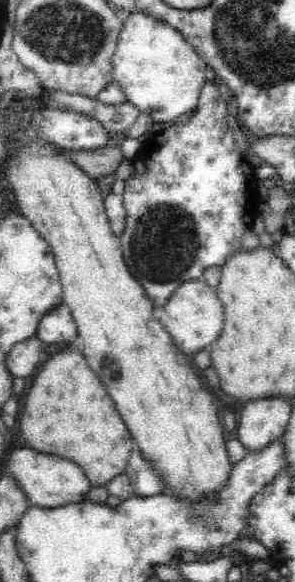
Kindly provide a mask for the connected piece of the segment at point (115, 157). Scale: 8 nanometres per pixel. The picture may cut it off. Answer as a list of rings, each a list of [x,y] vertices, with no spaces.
[[[106,147],[95,151],[68,151],[64,148],[61,153],[78,165],[86,176],[91,178],[111,177],[124,161],[120,147]]]

